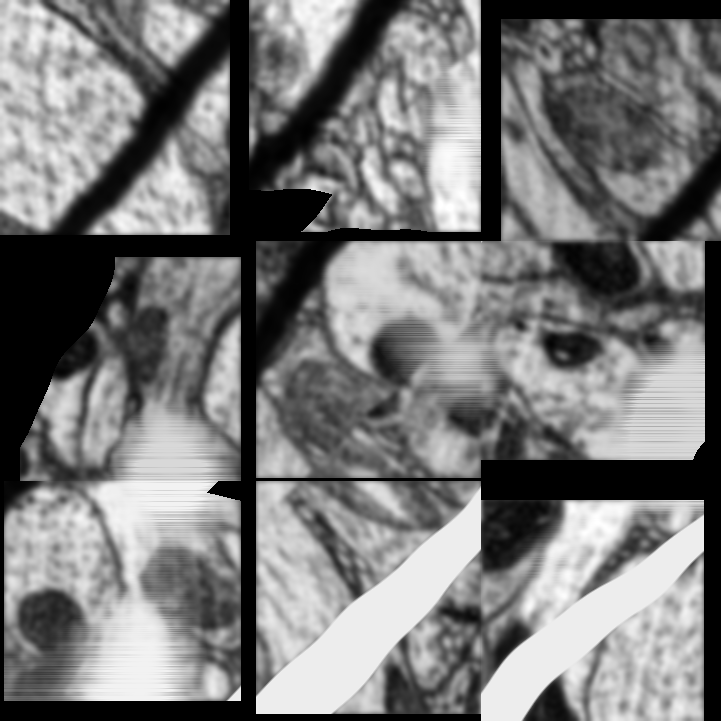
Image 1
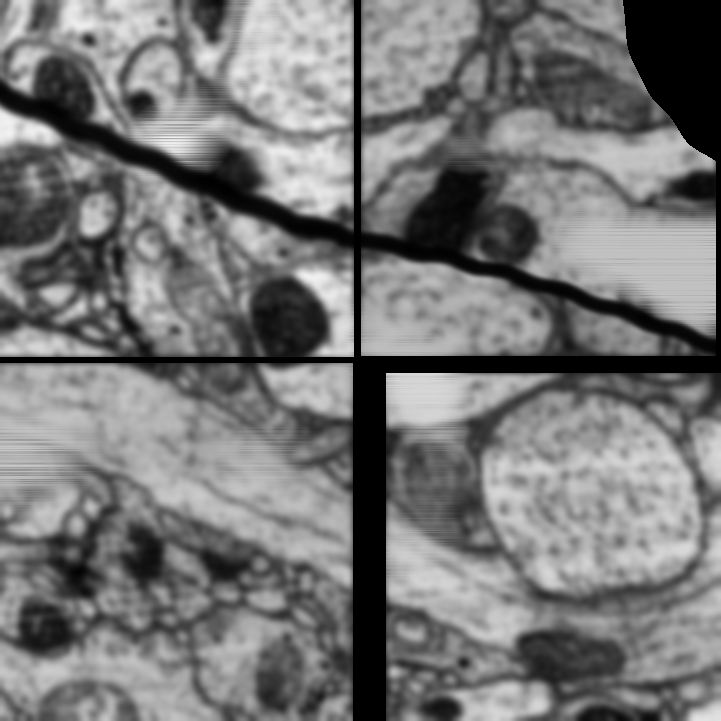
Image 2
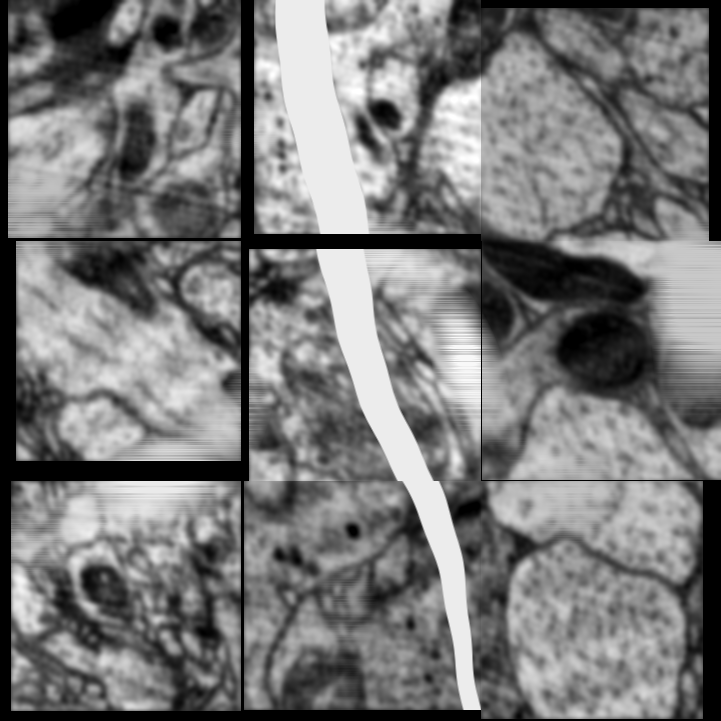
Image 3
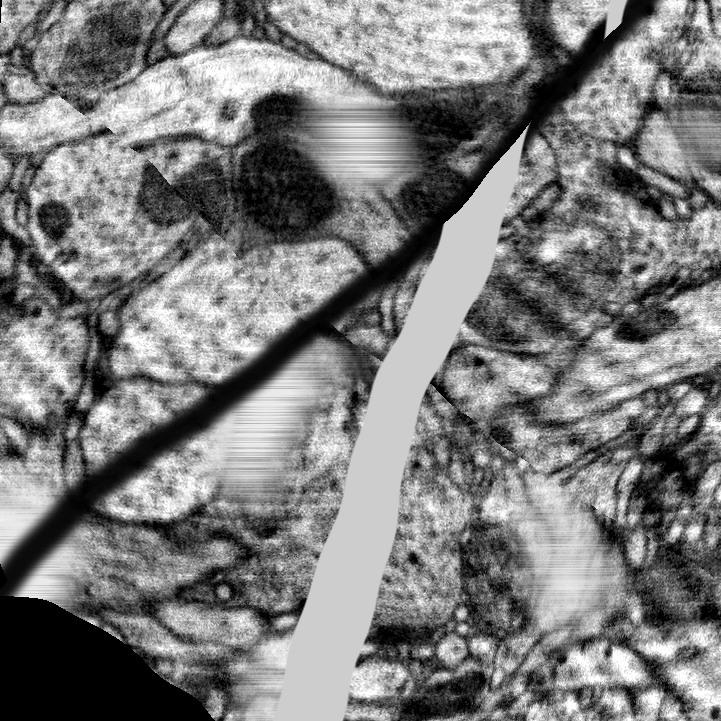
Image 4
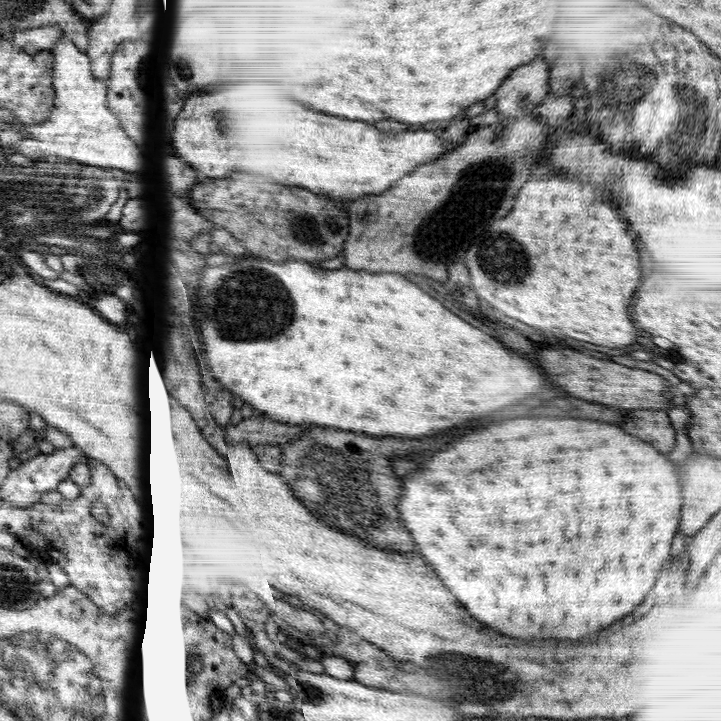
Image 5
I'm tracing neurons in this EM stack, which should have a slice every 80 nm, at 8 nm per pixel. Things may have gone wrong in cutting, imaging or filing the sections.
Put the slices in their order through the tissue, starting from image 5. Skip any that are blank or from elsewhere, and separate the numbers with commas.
5, 2, 1, 4, 3

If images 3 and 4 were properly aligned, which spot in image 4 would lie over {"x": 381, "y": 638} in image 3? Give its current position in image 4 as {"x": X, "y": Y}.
{"x": 439, "y": 508}

